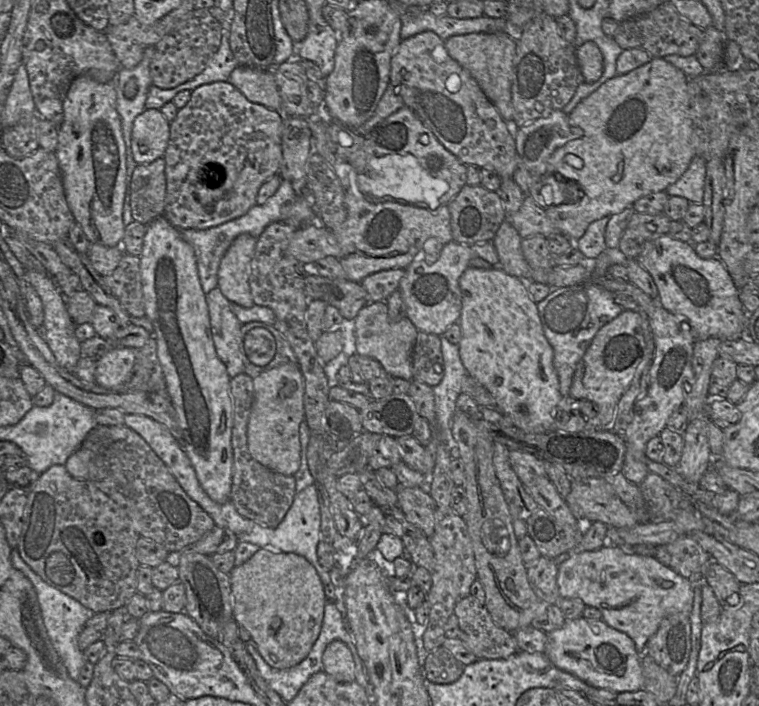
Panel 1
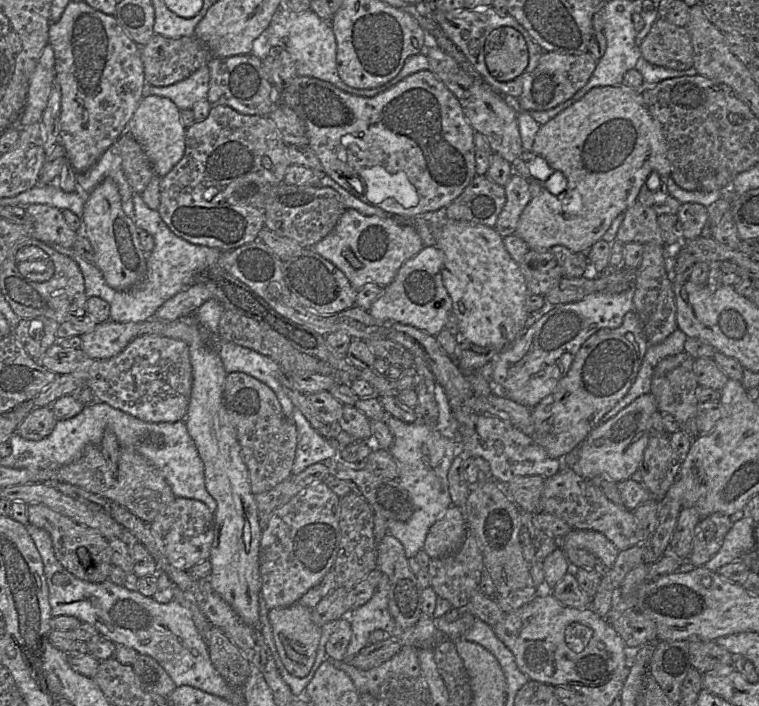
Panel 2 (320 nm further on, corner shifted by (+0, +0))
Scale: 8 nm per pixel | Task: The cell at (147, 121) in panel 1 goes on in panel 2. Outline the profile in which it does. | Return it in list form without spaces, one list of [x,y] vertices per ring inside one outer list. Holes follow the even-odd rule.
[[[156,95],[143,98],[126,131],[140,144],[153,166],[155,175],[160,178],[170,172],[183,157],[186,129],[181,122],[180,110],[168,98]]]

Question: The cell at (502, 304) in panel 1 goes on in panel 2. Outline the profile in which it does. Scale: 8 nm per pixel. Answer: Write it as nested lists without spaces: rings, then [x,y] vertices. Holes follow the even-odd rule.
[[[436,220],[436,247],[443,258],[442,282],[452,300],[452,314],[457,318],[461,340],[498,351],[510,348],[529,326],[531,313],[527,310],[529,293],[519,263],[506,250],[503,238],[494,227],[455,221]]]

